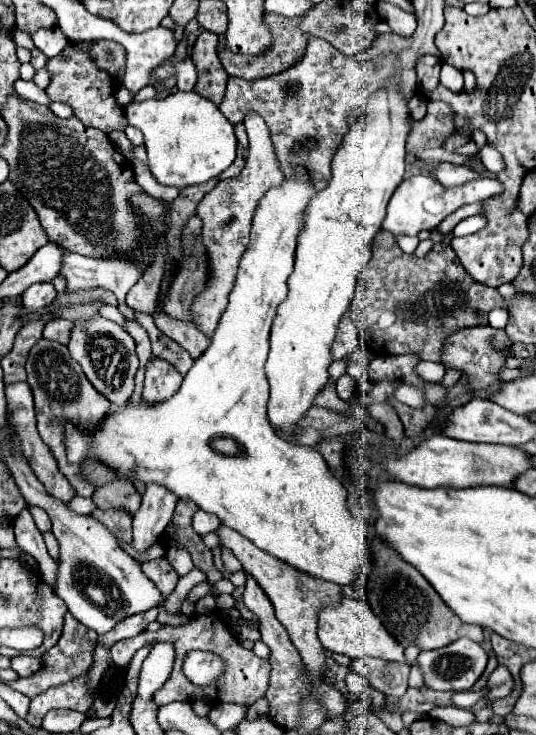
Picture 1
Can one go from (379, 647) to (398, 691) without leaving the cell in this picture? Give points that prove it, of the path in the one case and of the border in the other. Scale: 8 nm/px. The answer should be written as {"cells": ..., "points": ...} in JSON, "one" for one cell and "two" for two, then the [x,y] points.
{"cells":"two","points":[[353,660],[370,657],[373,659],[380,659],[388,662],[404,663],[411,667]]}

